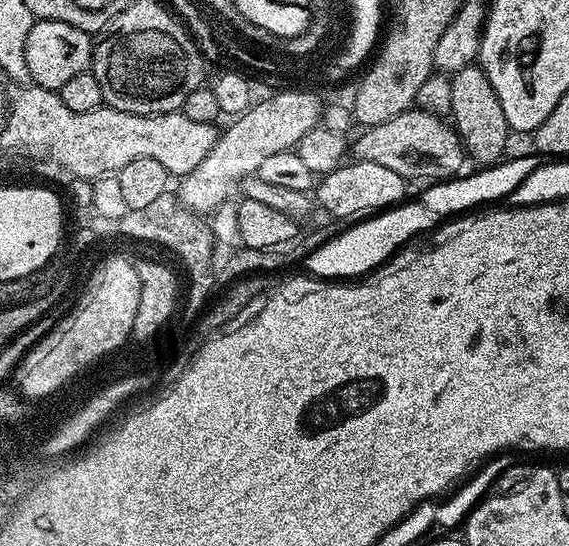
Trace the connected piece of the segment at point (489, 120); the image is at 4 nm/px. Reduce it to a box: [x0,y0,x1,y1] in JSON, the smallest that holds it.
[451,65,510,165]

